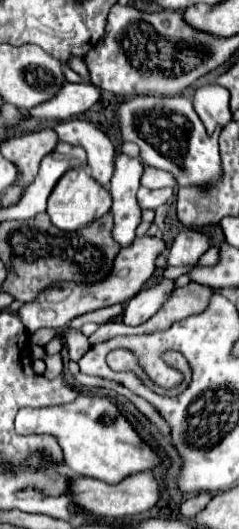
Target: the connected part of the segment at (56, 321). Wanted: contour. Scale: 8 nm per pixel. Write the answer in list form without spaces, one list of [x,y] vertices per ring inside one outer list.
[[[137,237],[131,247],[125,247],[119,251],[119,255],[115,257],[115,265],[113,265],[113,273],[103,281],[103,283],[95,283],[95,285],[67,285],[61,287],[61,291],[45,291],[41,293],[35,301],[25,303],[19,309],[19,319],[23,321],[23,325],[27,327],[29,333],[41,329],[41,327],[65,327],[71,323],[73,317],[79,317],[83,313],[89,311],[97,311],[103,309],[107,305],[117,305],[117,303],[127,303],[133,295],[139,293],[139,289],[145,285],[145,281],[155,273],[155,261],[157,257],[167,249],[165,241],[161,237]]]

